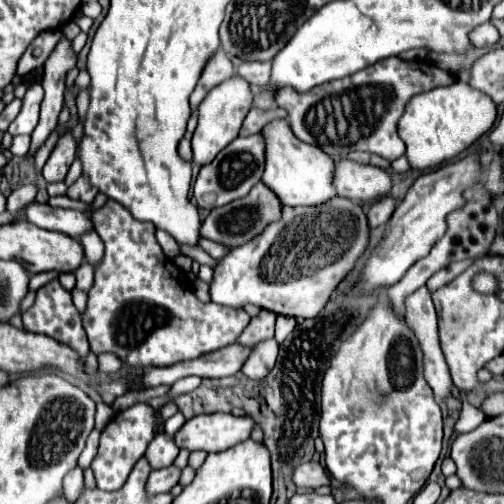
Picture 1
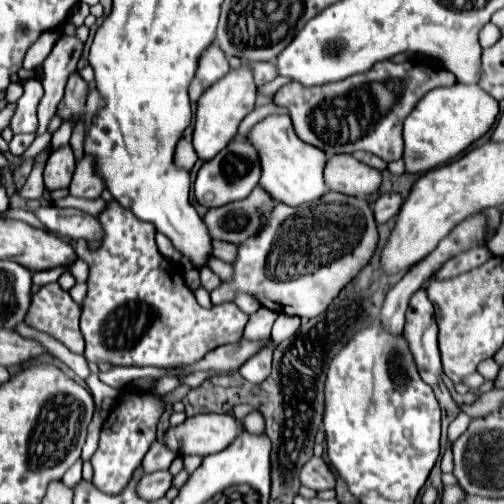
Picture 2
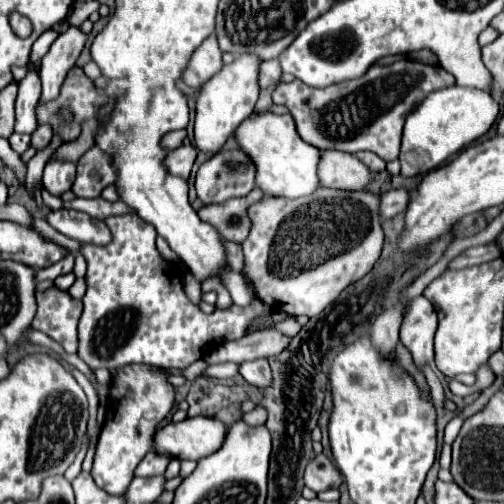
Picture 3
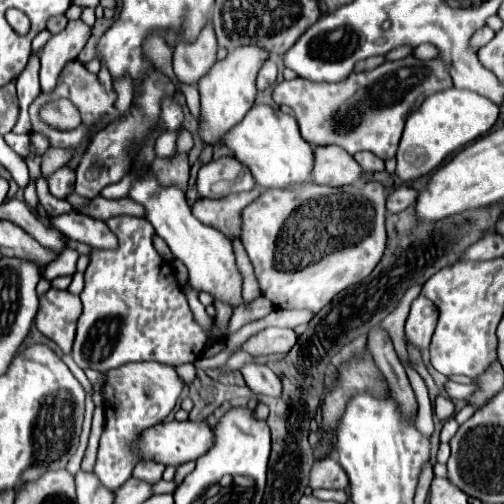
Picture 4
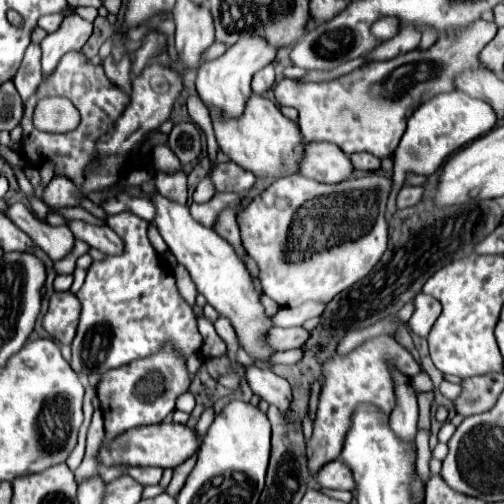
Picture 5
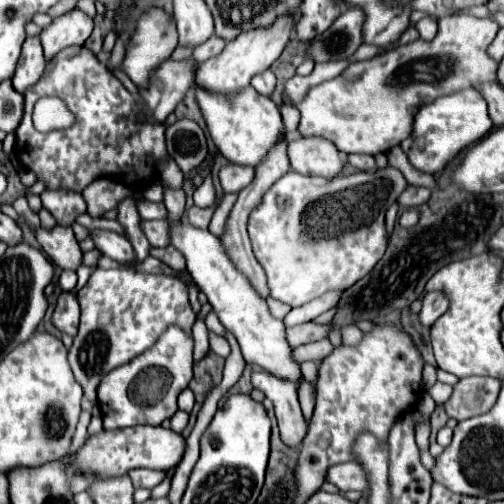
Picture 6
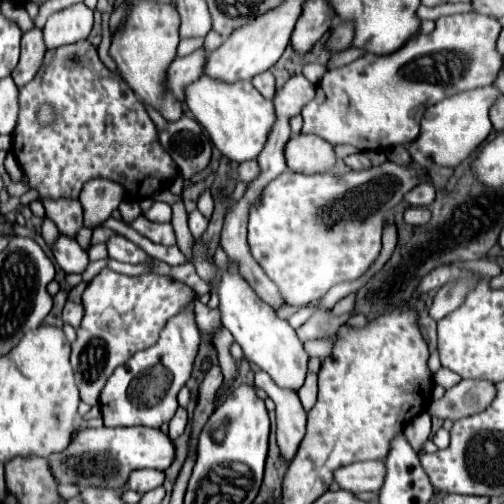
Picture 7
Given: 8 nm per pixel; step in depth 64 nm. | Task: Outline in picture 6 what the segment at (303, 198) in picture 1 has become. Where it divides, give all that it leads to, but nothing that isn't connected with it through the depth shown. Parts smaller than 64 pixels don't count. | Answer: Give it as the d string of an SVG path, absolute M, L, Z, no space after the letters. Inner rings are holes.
M196 84L194 94L212 142L222 152L222 156L234 164L242 164L242 166L250 164L256 168L262 162L262 156L266 156L268 150L286 132L278 106L268 96L258 94L252 86L242 88L238 96L220 98L220 96L214 96L214 92L208 92L206 88L200 88Z

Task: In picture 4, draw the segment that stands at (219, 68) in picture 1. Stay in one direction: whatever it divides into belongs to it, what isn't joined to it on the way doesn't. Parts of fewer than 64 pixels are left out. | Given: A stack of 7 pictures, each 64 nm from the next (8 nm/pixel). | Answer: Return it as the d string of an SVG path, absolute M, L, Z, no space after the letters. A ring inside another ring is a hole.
M210 22L204 26L204 32L196 36L196 44L178 44L174 48L174 74L178 80L196 84L216 62L216 48L218 44Z

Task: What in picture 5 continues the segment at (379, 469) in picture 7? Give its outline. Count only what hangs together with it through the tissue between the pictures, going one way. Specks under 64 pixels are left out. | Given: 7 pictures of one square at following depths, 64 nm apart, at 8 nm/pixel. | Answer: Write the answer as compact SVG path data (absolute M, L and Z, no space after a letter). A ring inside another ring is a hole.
M334 460L326 464L318 476L316 482L322 488L332 488L332 490L356 490L356 480L352 480L352 470L342 462Z

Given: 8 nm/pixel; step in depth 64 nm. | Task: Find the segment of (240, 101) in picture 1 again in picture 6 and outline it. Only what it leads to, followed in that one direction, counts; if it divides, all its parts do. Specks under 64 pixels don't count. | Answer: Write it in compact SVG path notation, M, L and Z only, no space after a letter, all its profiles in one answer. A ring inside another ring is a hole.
M276 20L276 24L272 24L272 28L256 28L256 32L242 32L240 36L236 36L236 40L226 42L224 50L218 56L214 56L198 66L196 84L204 86L216 94L224 94L224 96L236 94L240 88L250 84L254 74L268 70L280 58L286 42L290 40L292 28L294 28L292 20Z

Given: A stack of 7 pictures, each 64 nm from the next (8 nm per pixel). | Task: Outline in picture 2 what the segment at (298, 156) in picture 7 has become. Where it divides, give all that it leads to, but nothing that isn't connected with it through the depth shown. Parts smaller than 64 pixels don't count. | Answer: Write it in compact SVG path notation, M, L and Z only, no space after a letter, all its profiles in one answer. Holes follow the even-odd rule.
M352 154L330 156L324 166L324 182L334 192L342 192L348 196L370 196L378 190L382 176L378 170L368 164L358 162Z

